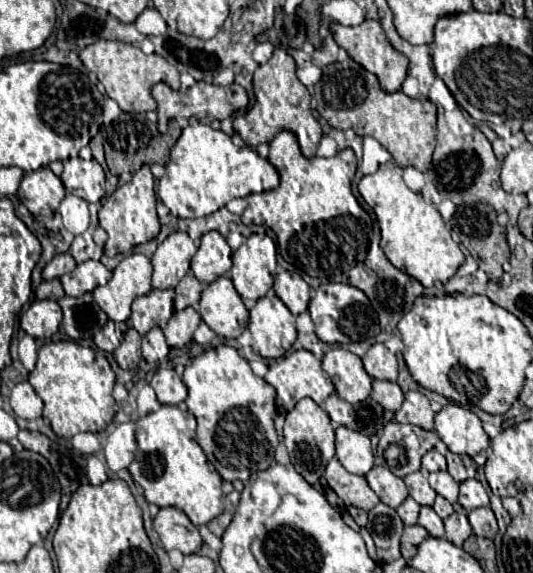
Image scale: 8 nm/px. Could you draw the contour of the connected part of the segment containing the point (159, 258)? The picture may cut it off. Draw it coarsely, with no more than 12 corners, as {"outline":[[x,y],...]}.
{"outline":[[170,233],[152,255],[154,289],[176,287],[196,245]]}

